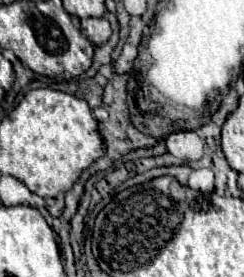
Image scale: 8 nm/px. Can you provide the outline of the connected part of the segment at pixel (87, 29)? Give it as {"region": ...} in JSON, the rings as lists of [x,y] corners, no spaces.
{"region":[[[85,18],[81,20],[81,32],[95,44],[105,44],[111,36],[111,26],[107,18]]]}

